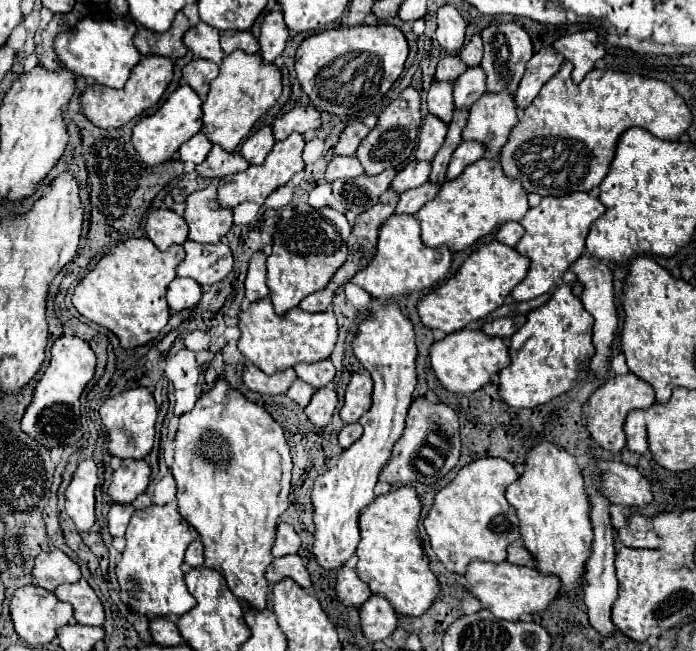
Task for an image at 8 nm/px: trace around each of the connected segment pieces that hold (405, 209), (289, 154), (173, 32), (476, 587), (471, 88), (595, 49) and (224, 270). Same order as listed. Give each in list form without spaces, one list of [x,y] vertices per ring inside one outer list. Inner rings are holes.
[[[426,182],[420,188],[402,192],[400,200],[398,200],[398,206],[396,206],[396,212],[398,214],[416,214],[426,202],[430,202],[430,198],[434,198],[438,194],[438,190],[440,190],[440,186],[436,186],[432,182]]]
[[[290,134],[286,140],[274,144],[274,148],[266,156],[264,164],[248,166],[244,172],[236,172],[232,176],[222,178],[220,184],[218,184],[218,202],[222,204],[222,208],[234,208],[234,206],[238,206],[242,202],[254,202],[254,204],[262,206],[270,192],[274,192],[278,186],[286,184],[296,172],[304,170],[302,150],[304,150],[302,134]]]
[[[178,12],[178,16],[174,18],[174,24],[166,32],[156,34],[156,32],[146,32],[146,28],[138,28],[134,36],[134,46],[140,50],[142,56],[160,54],[172,60],[182,58],[188,52],[188,48],[182,42],[182,36],[188,28],[190,28],[188,18],[184,16],[184,12]]]
[[[516,540],[514,544],[510,544],[508,560],[512,564],[510,562],[492,564],[492,562],[474,560],[468,566],[466,580],[472,584],[472,594],[482,602],[482,608],[488,608],[496,618],[518,622],[520,616],[544,612],[550,604],[554,604],[554,600],[560,596],[560,580],[554,574],[542,574],[538,572],[538,568],[528,568],[528,566],[534,566],[536,560],[526,550],[522,540]]]
[[[468,68],[456,82],[454,82],[454,104],[460,110],[470,110],[474,102],[486,92],[486,74],[482,68]]]
[[[582,30],[562,36],[554,42],[554,48],[564,56],[564,60],[574,64],[574,84],[580,84],[582,78],[594,68],[594,62],[604,56],[604,44],[596,30]]]
[[[192,240],[184,242],[186,258],[178,264],[178,276],[194,278],[202,286],[222,282],[234,266],[234,256],[226,244],[198,244]]]

